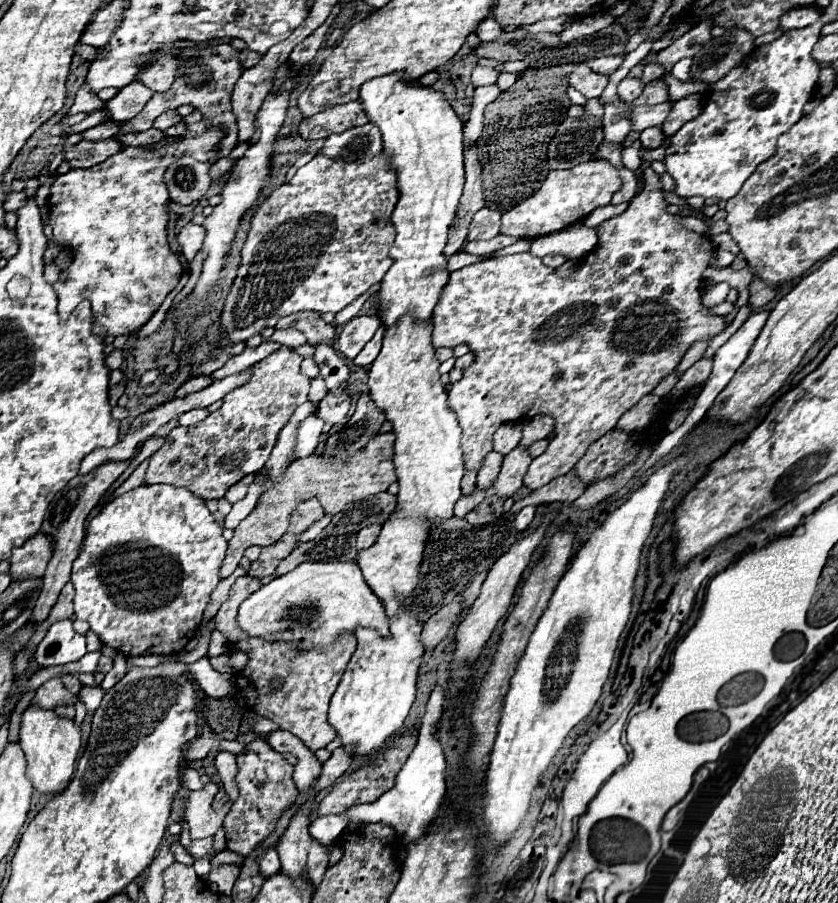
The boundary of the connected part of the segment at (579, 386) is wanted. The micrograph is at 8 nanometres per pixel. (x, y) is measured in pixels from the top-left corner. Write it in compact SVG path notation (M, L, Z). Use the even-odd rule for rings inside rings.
M652 168L643 170L642 177L645 177L642 178L644 183L642 190L630 202L626 212L622 212L620 216L614 216L614 218L610 218L610 220L606 220L598 226L600 244L586 256L584 262L578 264L578 268L570 276L566 276L566 278L556 276L552 268L544 266L540 262L540 258L534 258L528 252L502 256L502 258L488 258L484 262L464 266L464 268L454 270L450 274L450 280L444 286L442 298L440 298L438 306L434 308L432 343L435 348L468 344L472 354L476 356L476 364L468 366L464 370L464 378L460 382L452 384L450 390L448 390L448 406L458 416L458 422L460 422L460 428L462 428L462 450L464 450L466 468L470 468L470 470L480 468L482 458L492 450L492 434L500 424L514 422L522 416L532 418L536 414L548 414L548 416L554 418L554 446L548 446L548 450L542 456L532 460L524 476L523 484L530 490L536 490L536 488L548 484L550 480L558 478L558 476L564 476L584 456L584 452L590 448L590 442L596 442L602 434L610 432L624 412L628 412L632 406L636 406L640 402L640 398L650 394L670 372L676 370L682 356L686 354L686 350L694 342L714 338L716 334L720 334L726 328L724 318L712 314L708 308L704 308L704 304L700 300L702 290L704 290L702 272L706 270L706 266L710 264L710 258L714 256L714 248L712 248L710 240L706 236L700 236L700 234L694 234L694 232L686 230L672 214L666 212L666 201L664 200L660 178L656 172L652 172Z

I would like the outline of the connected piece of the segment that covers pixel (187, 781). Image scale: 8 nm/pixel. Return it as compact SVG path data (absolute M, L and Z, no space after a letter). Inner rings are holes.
M184 766L182 768L182 786L190 788L190 790L200 790L202 788L200 772L194 766Z

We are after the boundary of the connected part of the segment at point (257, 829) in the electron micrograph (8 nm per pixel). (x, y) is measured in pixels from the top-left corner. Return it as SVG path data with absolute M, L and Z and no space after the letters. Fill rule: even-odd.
M256 738L244 746L244 750L236 756L238 774L236 774L236 786L240 790L240 798L230 808L230 814L224 818L226 828L226 848L234 854L248 856L254 852L262 840L266 840L278 824L278 818L296 802L296 786L292 782L292 764L286 760L284 768L284 756L268 746L264 738Z

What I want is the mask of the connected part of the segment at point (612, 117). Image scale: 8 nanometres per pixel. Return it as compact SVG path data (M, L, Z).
M608 106L606 114L604 114L604 124L602 124L602 132L604 132L604 144L622 144L624 138L630 132L630 122L618 114L616 108Z

